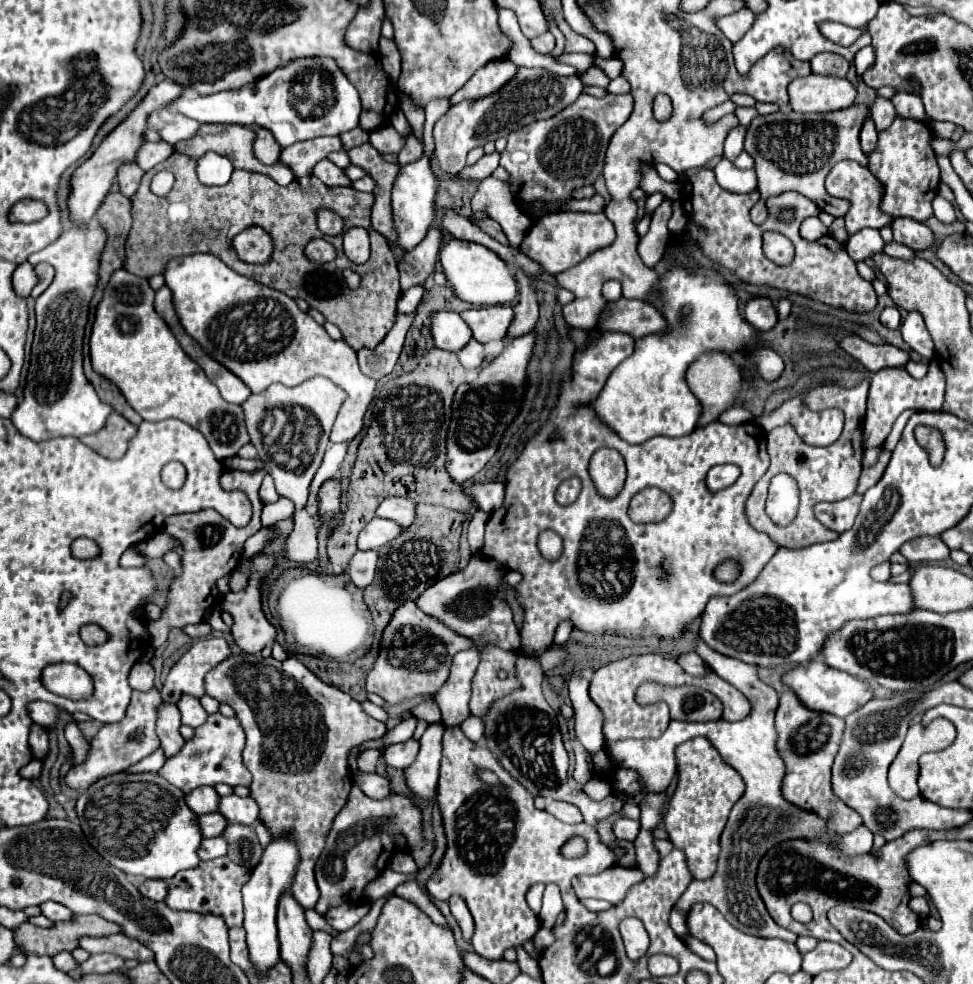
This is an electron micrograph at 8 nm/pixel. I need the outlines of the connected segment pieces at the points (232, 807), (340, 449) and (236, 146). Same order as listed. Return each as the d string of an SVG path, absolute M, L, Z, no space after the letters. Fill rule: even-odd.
M228 795L220 797L218 811L228 819L228 823L242 823L242 825L252 825L258 819L258 805L252 797L238 797L238 795Z
M346 441L344 443L337 443L332 446L324 455L323 461L314 476L309 497L306 503L306 509L315 514L317 517L317 495L319 493L322 484L329 478L334 476L336 472L342 465L345 455L348 451L348 446L353 441ZM316 501L316 503L315 503Z
M204 123L200 129L198 129L198 135L194 135L194 139L184 139L182 143L176 143L174 145L174 151L178 153L184 153L184 155L190 155L194 159L198 159L200 155L204 155L206 151L216 151L224 157L228 157L234 165L234 169L246 169L246 171L254 171L254 173L262 173L262 175L270 175L270 179L274 179L278 185L288 185L294 175L292 171L282 165L280 161L274 163L274 165L262 165L260 161L254 159L252 155L252 141L254 141L254 131L250 127L242 127L242 125L222 125L222 123Z

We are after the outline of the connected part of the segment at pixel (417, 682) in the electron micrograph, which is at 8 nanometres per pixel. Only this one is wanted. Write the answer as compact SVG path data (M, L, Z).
M402 603L384 627L378 657L366 677L366 689L380 695L386 703L400 703L414 695L434 695L448 679L452 657L470 645L466 637L426 617L414 603Z

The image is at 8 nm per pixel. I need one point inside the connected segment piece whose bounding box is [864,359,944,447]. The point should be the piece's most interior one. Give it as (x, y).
(892, 391)

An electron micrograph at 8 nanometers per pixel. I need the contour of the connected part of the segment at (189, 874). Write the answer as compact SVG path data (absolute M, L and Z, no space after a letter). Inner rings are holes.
M228 857L202 861L194 869L180 871L170 879L166 903L172 909L186 909L198 913L212 913L224 917L228 927L242 925L242 887L250 879L250 869L232 863Z

